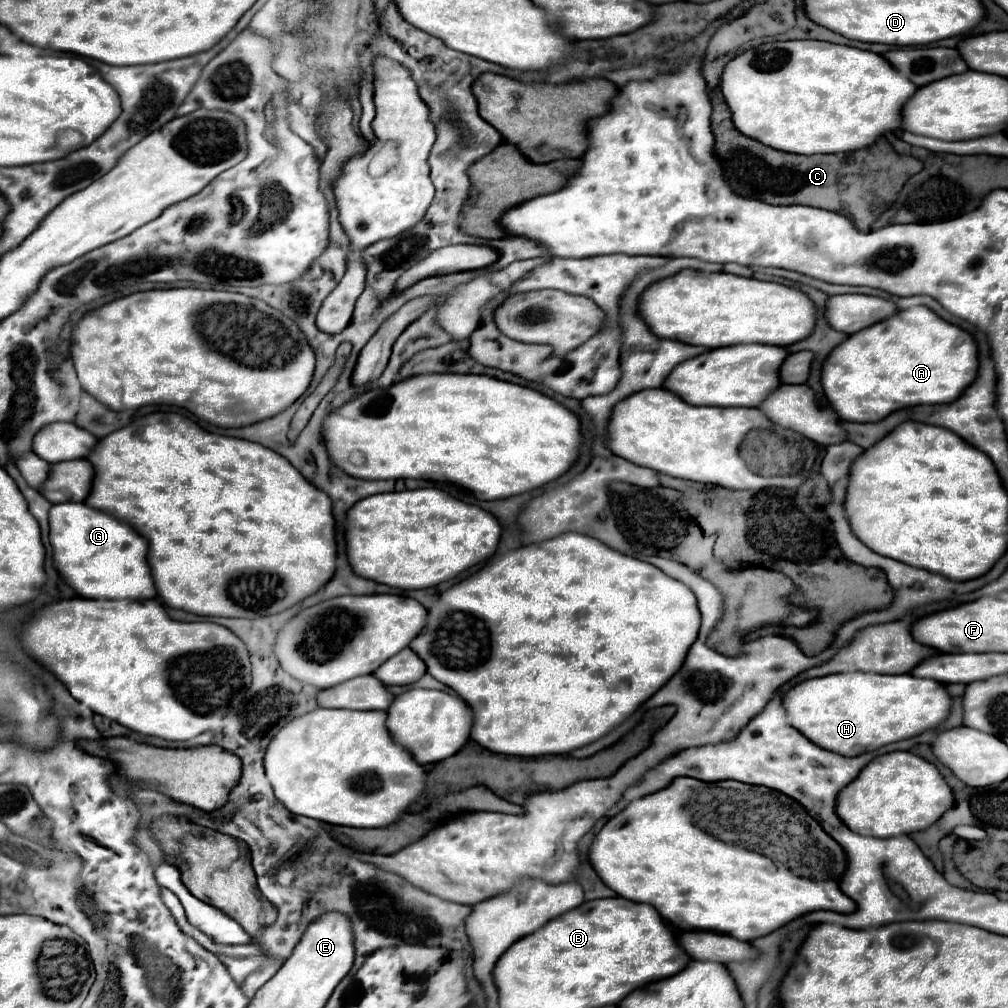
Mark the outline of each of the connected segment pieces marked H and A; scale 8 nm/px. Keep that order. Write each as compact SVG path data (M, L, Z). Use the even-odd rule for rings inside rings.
M845 672L845 674L829 674L823 678L807 678L783 694L783 710L787 714L787 722L801 730L805 738L823 750L841 754L841 756L859 756L863 752L877 750L879 746L899 742L911 736L917 736L929 728L935 728L949 716L951 696L945 686L939 682L929 682L925 678L913 678L911 674L899 676L883 676L871 672Z
M925 306L899 310L891 318L863 328L835 346L823 362L823 392L847 422L879 422L895 410L917 404L953 402L977 368L973 338L941 320Z

